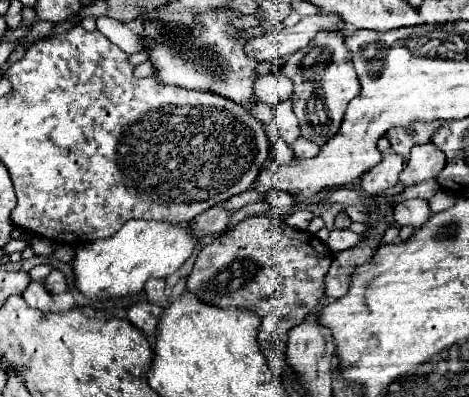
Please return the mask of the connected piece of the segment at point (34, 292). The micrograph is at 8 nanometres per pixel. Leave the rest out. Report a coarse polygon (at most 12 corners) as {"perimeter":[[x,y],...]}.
{"perimeter":[[42,280],[30,282],[22,298],[30,308],[48,312],[52,294]]}

